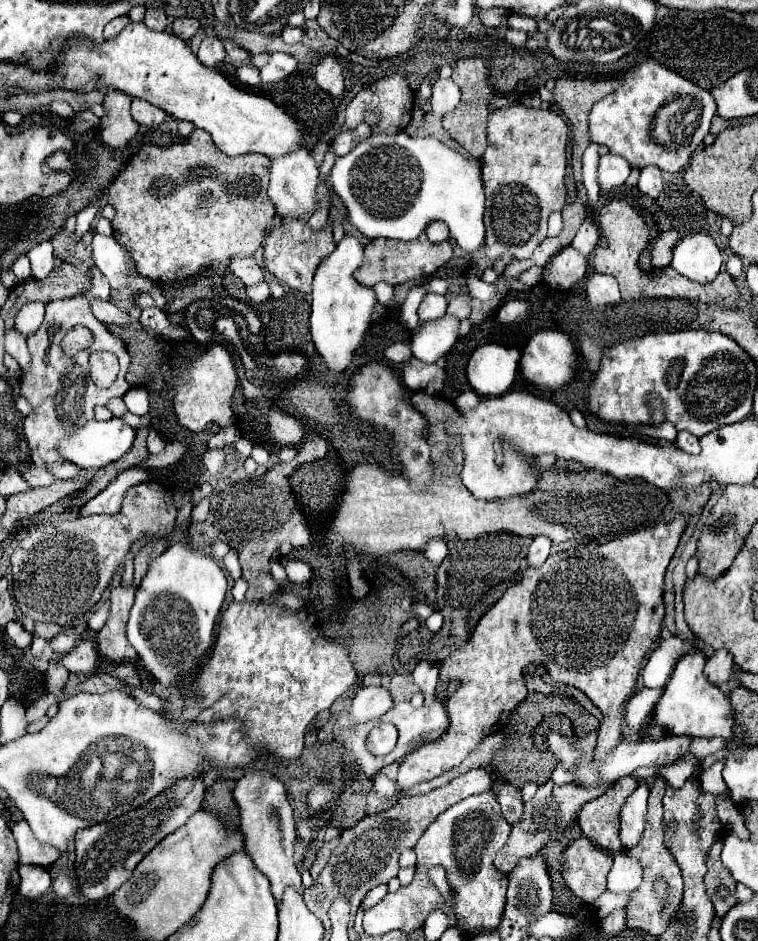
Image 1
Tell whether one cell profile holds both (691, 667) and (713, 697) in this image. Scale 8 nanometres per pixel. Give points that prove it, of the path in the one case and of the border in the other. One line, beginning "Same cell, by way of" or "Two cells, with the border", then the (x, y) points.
Same cell, by way of (696, 699)

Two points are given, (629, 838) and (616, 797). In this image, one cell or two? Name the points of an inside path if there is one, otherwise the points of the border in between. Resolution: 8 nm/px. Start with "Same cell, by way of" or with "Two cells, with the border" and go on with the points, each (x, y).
Two cells, with the border (618, 819), (618, 817), (621, 814), (622, 807), (626, 804), (627, 798), (637, 789), (639, 781)

